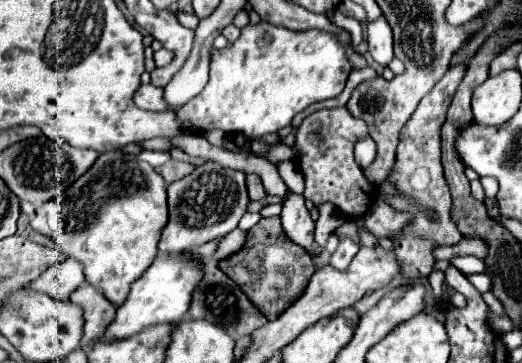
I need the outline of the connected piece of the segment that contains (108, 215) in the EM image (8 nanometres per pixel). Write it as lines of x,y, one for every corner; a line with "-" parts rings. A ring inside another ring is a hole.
112,151
84,173
62,199
52,199
36,209
32,229
56,241
58,249
82,265
84,279
120,307
130,285
152,265
158,255
158,241
168,223
166,183
142,159
130,153

